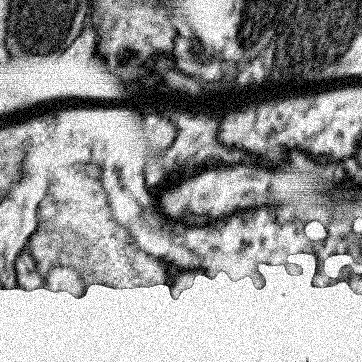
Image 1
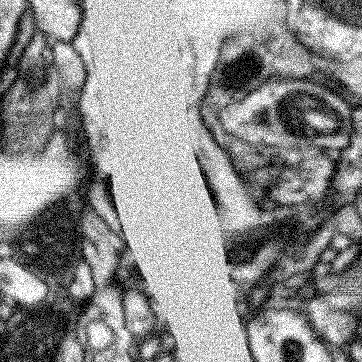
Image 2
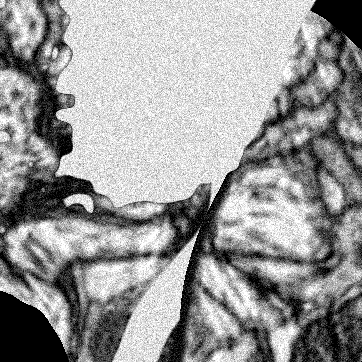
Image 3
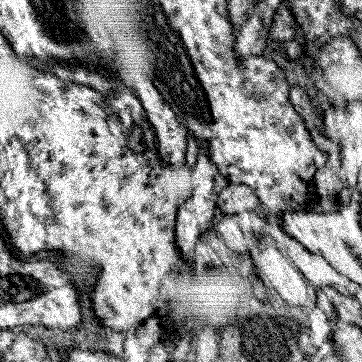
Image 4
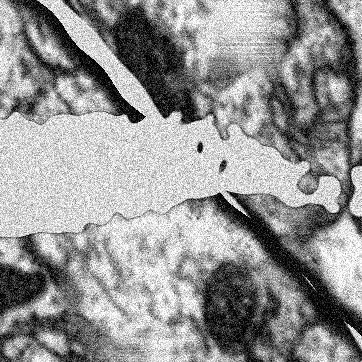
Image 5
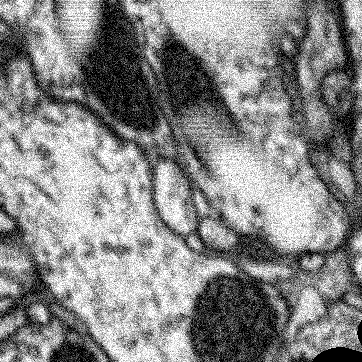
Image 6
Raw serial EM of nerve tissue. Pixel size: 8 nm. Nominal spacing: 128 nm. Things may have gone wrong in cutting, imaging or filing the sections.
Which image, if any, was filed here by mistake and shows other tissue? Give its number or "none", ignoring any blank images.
2

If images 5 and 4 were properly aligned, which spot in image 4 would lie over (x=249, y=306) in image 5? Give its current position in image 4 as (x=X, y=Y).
(x=246, y=309)

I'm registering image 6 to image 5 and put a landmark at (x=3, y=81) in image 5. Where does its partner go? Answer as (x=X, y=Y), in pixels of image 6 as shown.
(x=2, y=96)

